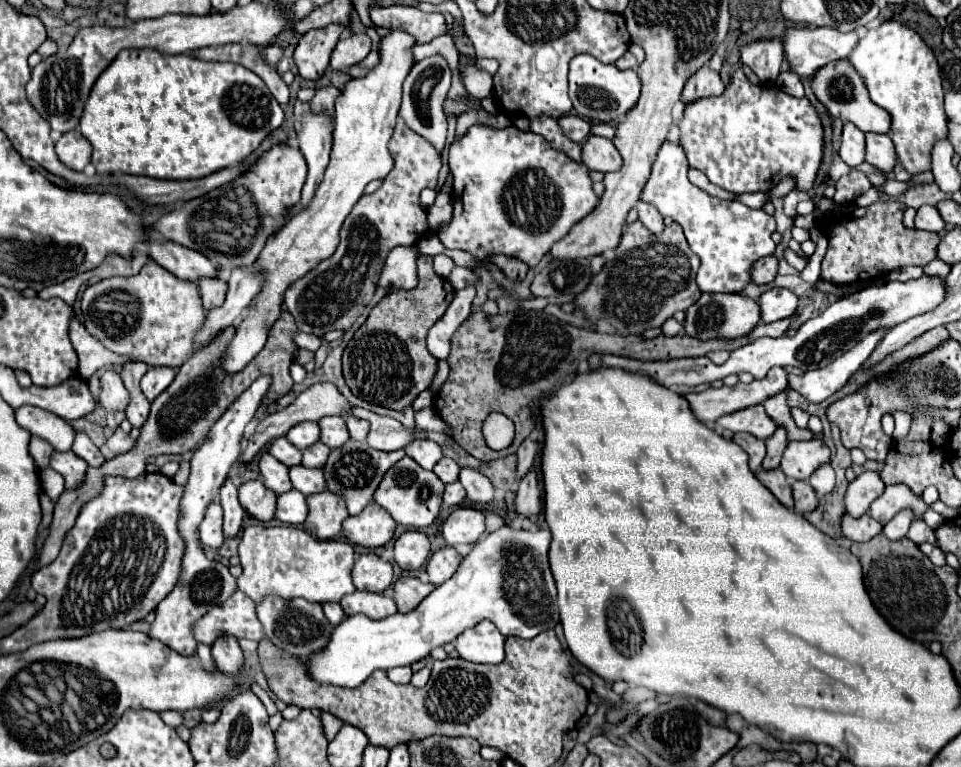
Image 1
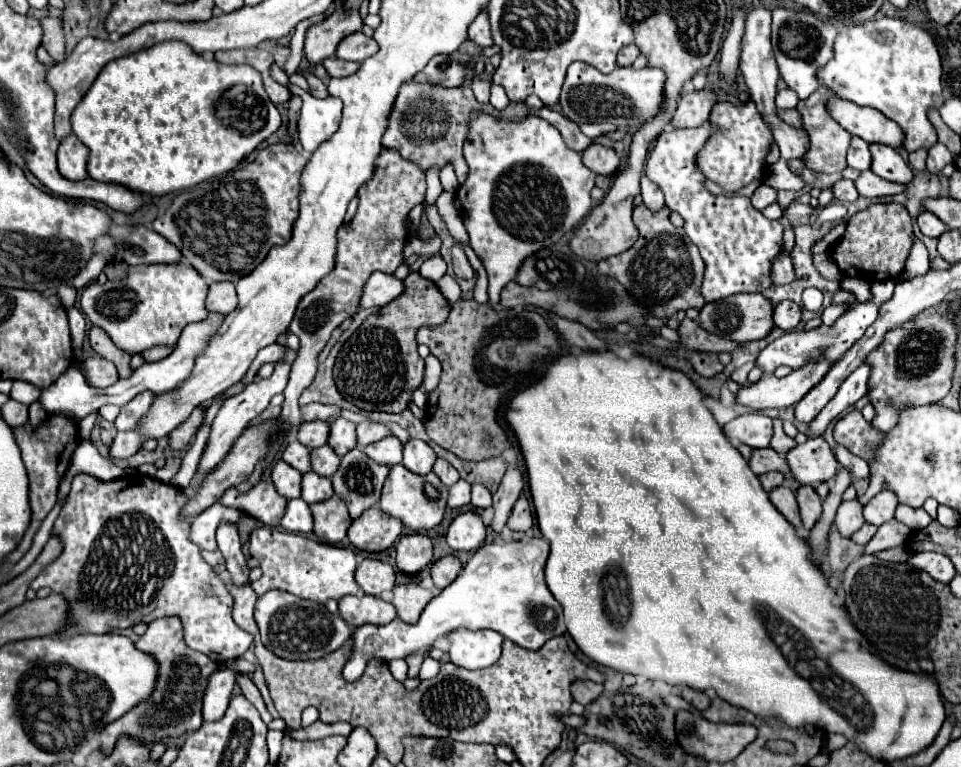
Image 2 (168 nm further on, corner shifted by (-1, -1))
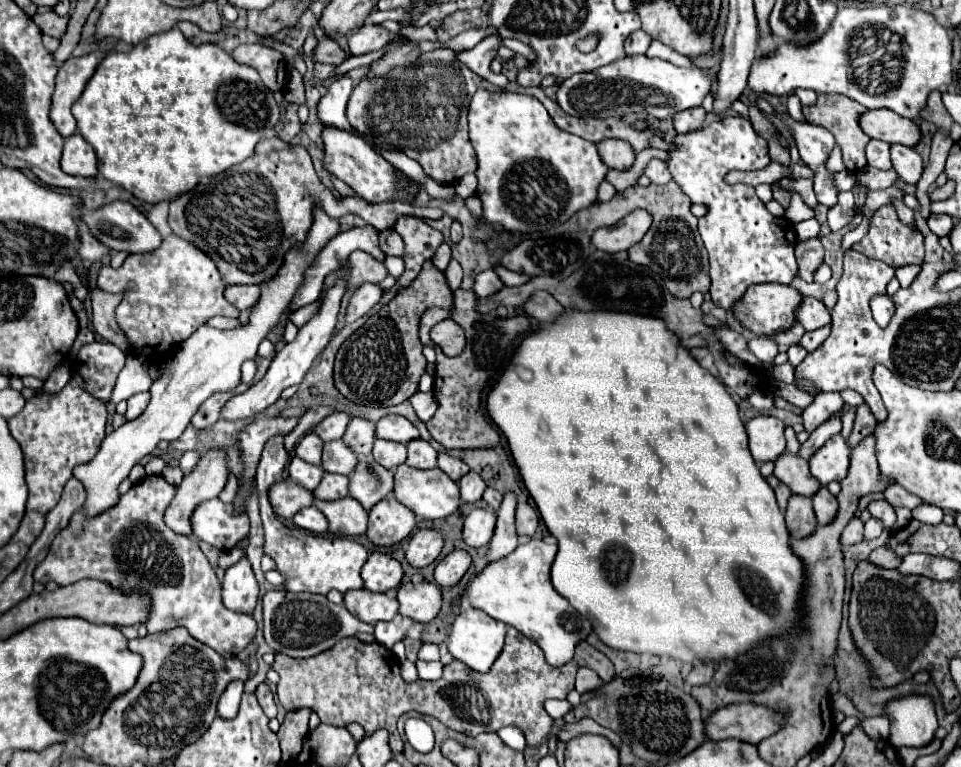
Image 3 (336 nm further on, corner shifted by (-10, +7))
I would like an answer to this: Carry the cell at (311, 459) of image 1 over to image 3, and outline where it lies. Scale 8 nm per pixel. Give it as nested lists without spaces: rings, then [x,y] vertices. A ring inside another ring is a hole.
[[[335,440],[325,444],[323,448],[323,468],[331,474],[349,476],[359,464],[359,456],[343,444],[343,440]]]

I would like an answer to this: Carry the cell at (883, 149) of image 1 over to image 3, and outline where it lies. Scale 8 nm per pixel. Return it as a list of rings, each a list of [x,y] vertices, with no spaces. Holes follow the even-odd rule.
[[[893,144],[891,146],[891,158],[893,158],[893,170],[897,176],[907,184],[917,184],[923,172],[923,160],[915,148]]]

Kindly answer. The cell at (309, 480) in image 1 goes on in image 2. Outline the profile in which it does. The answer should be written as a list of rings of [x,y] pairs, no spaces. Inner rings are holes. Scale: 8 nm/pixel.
[[[306,472],[302,474],[302,498],[308,504],[320,502],[320,500],[328,500],[332,496],[332,484],[330,478],[324,478],[316,472]]]

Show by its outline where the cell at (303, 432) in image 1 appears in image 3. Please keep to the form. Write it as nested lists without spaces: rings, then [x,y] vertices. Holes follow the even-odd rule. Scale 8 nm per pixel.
[[[335,412],[331,416],[327,416],[319,426],[315,426],[315,434],[323,440],[323,442],[331,442],[331,440],[339,440],[343,438],[347,424],[349,424],[351,416],[345,412]]]

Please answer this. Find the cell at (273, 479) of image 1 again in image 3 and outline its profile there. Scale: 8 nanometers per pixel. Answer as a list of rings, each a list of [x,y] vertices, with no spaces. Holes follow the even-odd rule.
[[[293,456],[291,462],[289,462],[289,476],[291,476],[291,480],[295,480],[297,484],[301,484],[307,490],[315,490],[317,484],[321,482],[323,474],[325,474],[325,470],[321,466],[307,464],[307,462],[303,462],[297,456]]]

